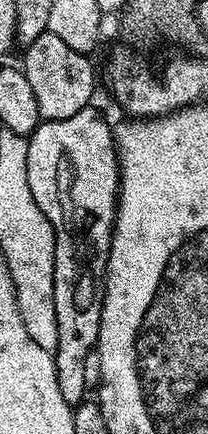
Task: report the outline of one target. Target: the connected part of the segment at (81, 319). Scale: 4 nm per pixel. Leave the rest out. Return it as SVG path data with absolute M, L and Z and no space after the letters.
M91 106L80 110L80 114L72 114L72 118L60 118L59 120L42 120L38 129L31 132L28 139L28 190L32 190L32 198L36 198L36 206L44 210L48 222L52 222L54 227L54 237L56 238L56 254L54 255L54 289L52 299L56 301L56 334L58 335L57 349L52 353L52 370L56 374L56 382L60 382L60 394L64 397L64 402L71 406L77 406L87 399L88 389L84 382L84 361L88 354L98 347L98 335L100 334L100 314L102 313L102 303L104 302L104 290L106 289L106 267L110 257L110 247L112 246L112 234L114 233L114 220L118 217L118 150L116 147L116 136L112 131L112 124L105 120Z

